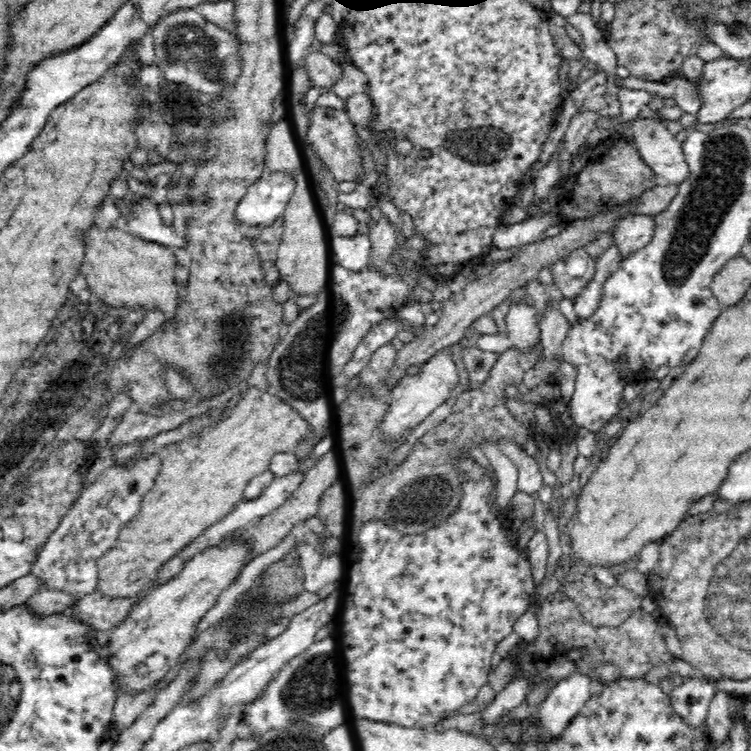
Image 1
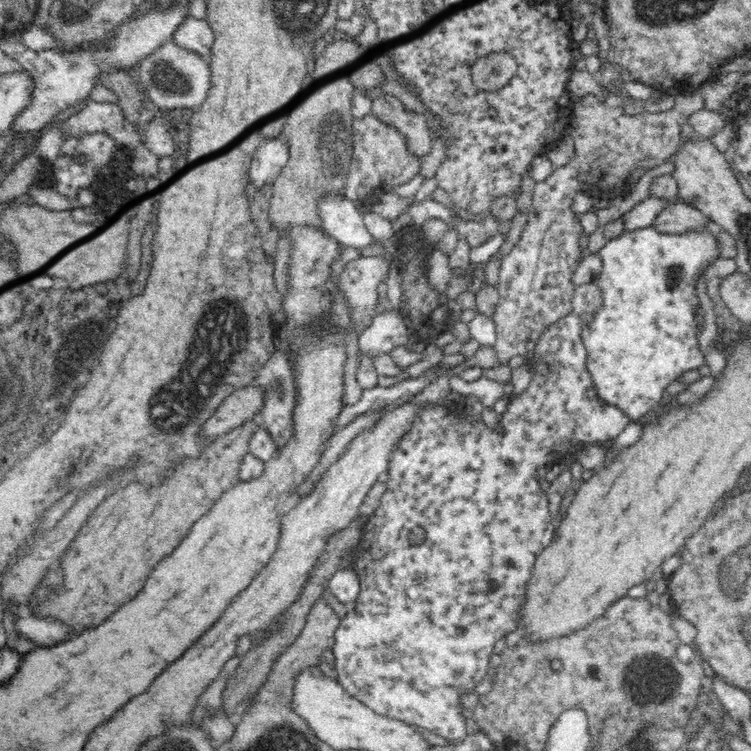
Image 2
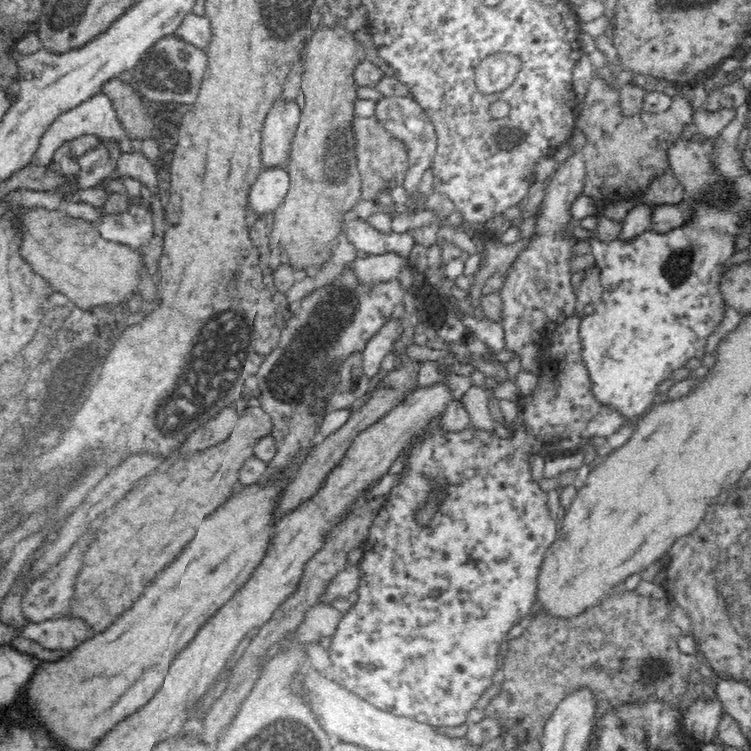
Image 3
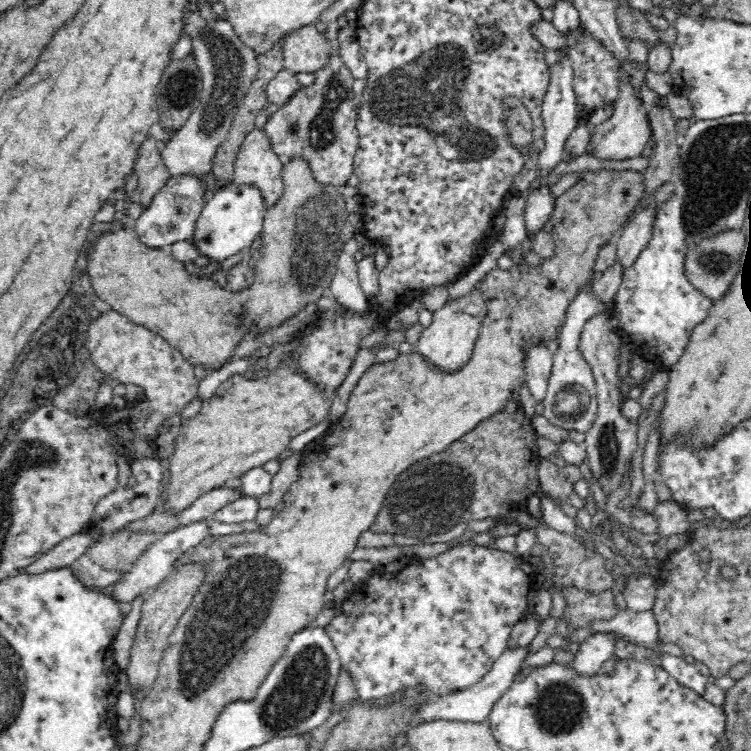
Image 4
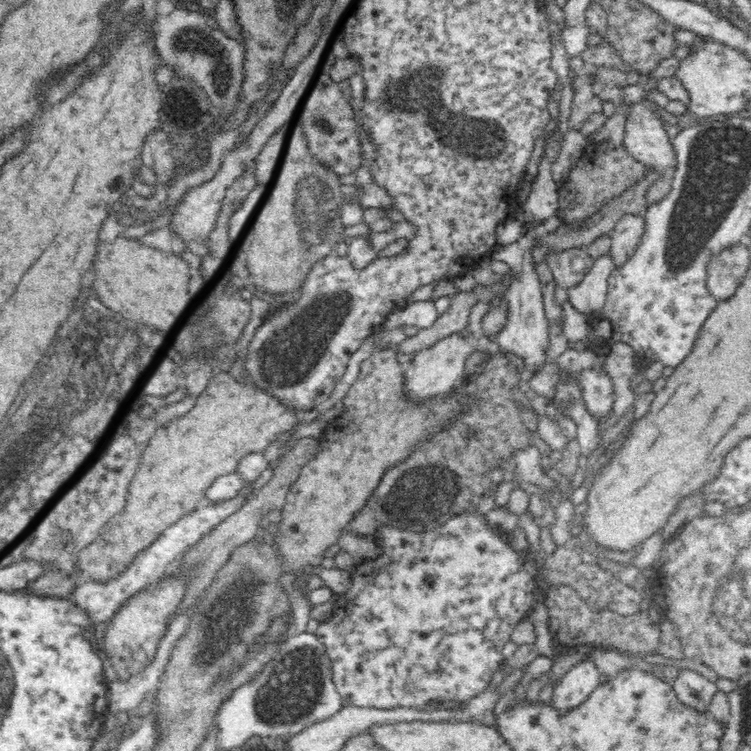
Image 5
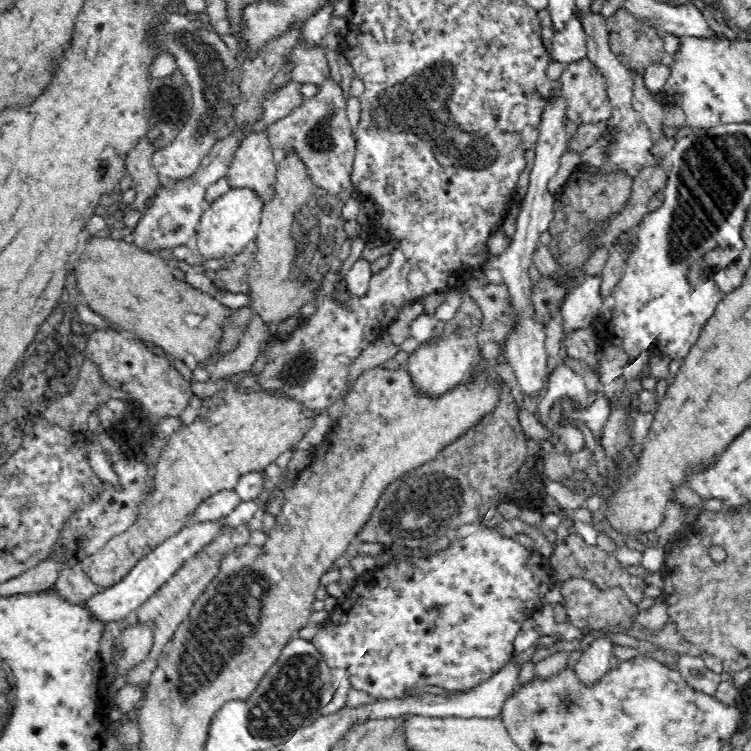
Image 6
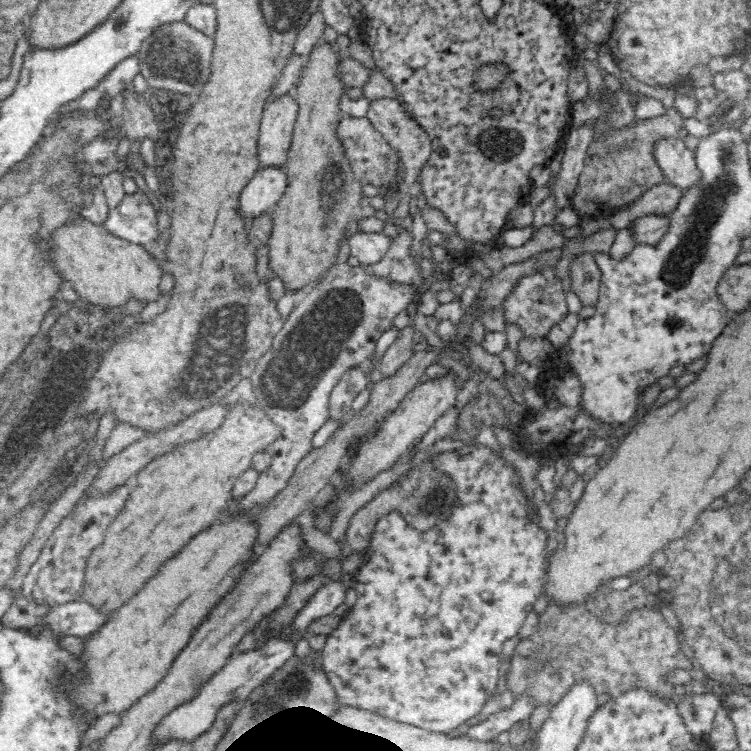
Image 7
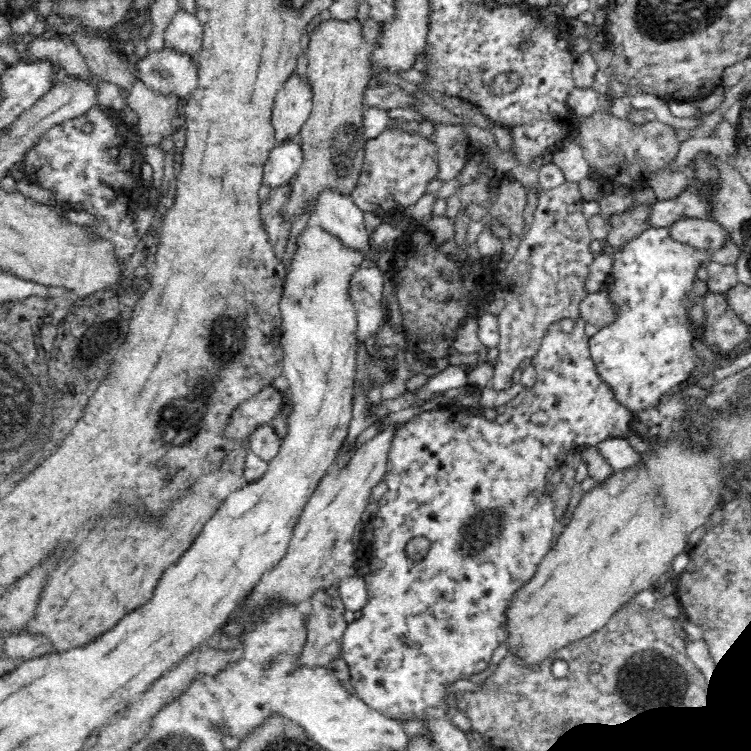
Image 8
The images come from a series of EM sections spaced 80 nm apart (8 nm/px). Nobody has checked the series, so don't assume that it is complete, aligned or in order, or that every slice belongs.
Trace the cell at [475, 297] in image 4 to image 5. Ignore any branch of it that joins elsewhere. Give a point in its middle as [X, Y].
[435, 370]

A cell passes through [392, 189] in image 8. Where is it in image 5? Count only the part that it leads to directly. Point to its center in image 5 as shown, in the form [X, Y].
[324, 115]

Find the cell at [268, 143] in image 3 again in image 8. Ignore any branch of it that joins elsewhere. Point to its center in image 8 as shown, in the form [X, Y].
[292, 107]

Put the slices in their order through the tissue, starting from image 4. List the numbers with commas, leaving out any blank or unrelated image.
4, 6, 5, 1, 7, 3, 2, 8

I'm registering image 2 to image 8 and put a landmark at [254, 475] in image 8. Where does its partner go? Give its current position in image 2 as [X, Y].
[251, 470]

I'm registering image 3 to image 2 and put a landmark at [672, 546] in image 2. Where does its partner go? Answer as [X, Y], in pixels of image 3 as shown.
[675, 541]

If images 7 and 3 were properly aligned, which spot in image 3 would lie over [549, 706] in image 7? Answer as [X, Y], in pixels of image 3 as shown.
[551, 699]

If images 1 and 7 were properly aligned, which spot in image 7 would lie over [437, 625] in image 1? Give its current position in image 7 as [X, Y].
[450, 623]

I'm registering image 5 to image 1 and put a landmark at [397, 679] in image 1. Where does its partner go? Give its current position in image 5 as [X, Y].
[411, 675]

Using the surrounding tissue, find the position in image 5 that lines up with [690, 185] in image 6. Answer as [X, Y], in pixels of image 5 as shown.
[694, 174]

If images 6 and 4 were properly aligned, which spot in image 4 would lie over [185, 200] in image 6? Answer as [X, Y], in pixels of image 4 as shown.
[193, 192]

